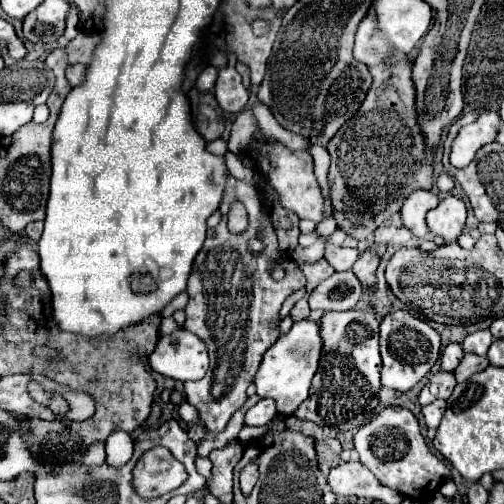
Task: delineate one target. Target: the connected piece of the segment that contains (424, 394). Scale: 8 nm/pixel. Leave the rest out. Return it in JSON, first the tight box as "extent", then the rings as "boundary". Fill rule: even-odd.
{"extent":[419,370,457,406],"boundary":[[[441,370],[441,372],[433,374],[431,380],[423,386],[423,390],[421,390],[421,394],[419,394],[419,404],[421,404],[421,406],[427,406],[427,404],[431,404],[431,402],[437,400],[437,398],[445,398],[445,400],[447,400],[447,398],[451,396],[455,384],[457,384],[457,382],[455,382],[455,378],[453,378],[453,372]]]}

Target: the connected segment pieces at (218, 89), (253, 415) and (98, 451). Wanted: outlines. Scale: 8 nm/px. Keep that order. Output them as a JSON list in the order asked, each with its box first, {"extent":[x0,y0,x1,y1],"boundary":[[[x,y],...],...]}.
[{"extent":[215,54,249,114],"boundary":[[[229,54],[228,63],[219,70],[219,78],[215,84],[215,98],[219,106],[231,114],[239,114],[241,110],[245,110],[249,100],[249,92],[241,82],[241,76],[235,68],[236,63],[235,54]]]},{"extent":[245,398,277,426],"boundary":[[[263,398],[251,406],[245,414],[245,426],[265,426],[277,416],[277,406],[273,398]]]},{"extent":[83,444,105,466],"boundary":[[[101,444],[99,446],[89,446],[89,450],[85,452],[85,458],[83,458],[83,462],[87,466],[99,466],[103,460],[105,460],[105,448]]]}]

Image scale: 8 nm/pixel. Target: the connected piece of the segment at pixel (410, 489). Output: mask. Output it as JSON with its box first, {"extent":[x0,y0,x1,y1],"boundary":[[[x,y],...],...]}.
{"extent":[353,408,451,500],"boundary":[[[383,408],[369,424],[363,424],[355,432],[353,444],[359,460],[377,476],[377,480],[407,498],[425,500],[427,496],[433,496],[445,480],[451,480],[451,470],[429,450],[421,436],[419,422],[409,408]]]}

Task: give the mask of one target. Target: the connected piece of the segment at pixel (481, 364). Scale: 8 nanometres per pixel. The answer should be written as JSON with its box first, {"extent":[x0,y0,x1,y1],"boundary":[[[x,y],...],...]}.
{"extent":[455,354,489,382],"boundary":[[[465,354],[463,360],[461,360],[461,364],[455,370],[455,378],[457,378],[457,382],[465,382],[471,374],[475,374],[479,370],[485,370],[487,366],[489,366],[489,360],[485,356]]]}

